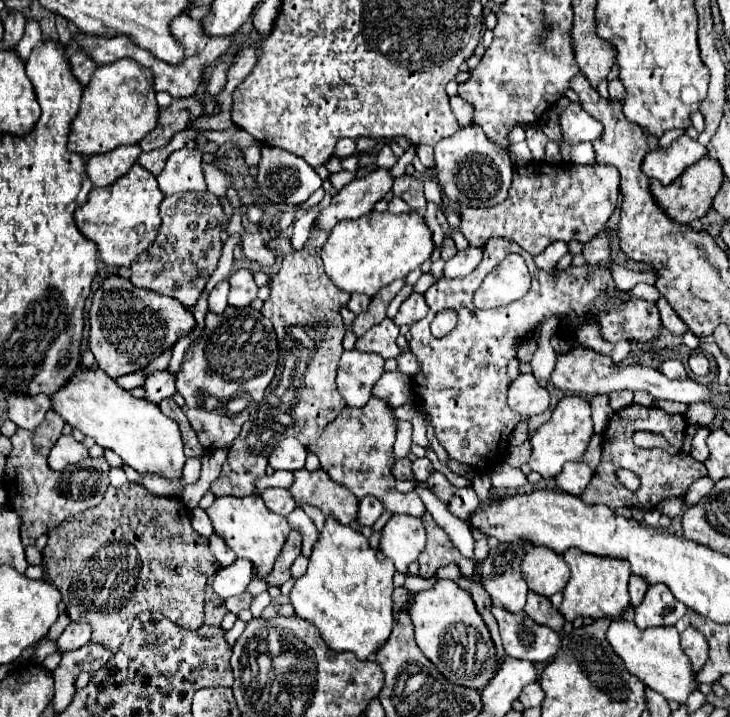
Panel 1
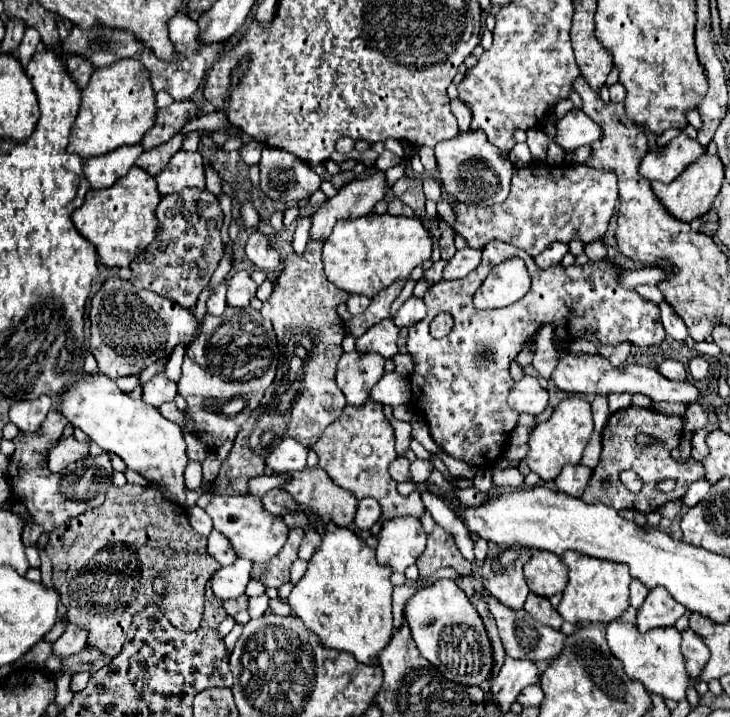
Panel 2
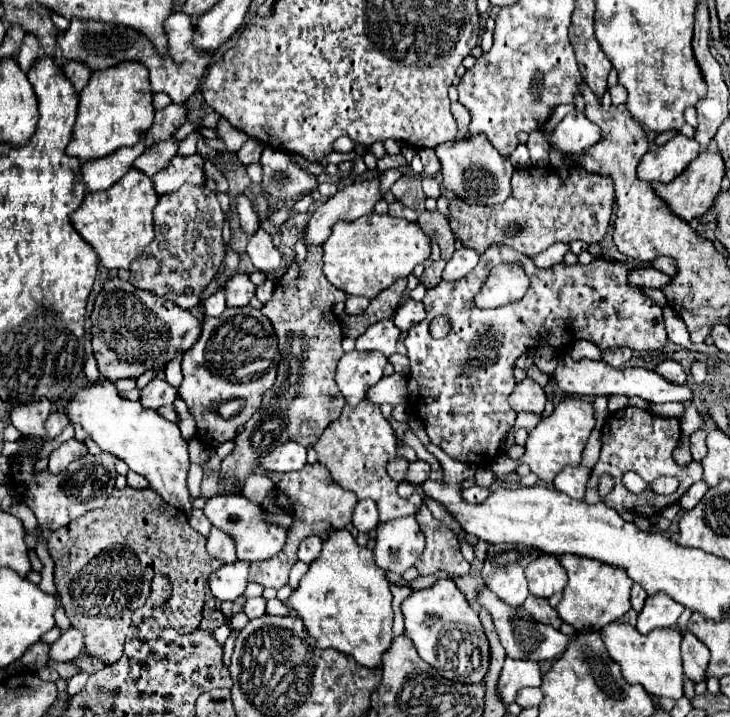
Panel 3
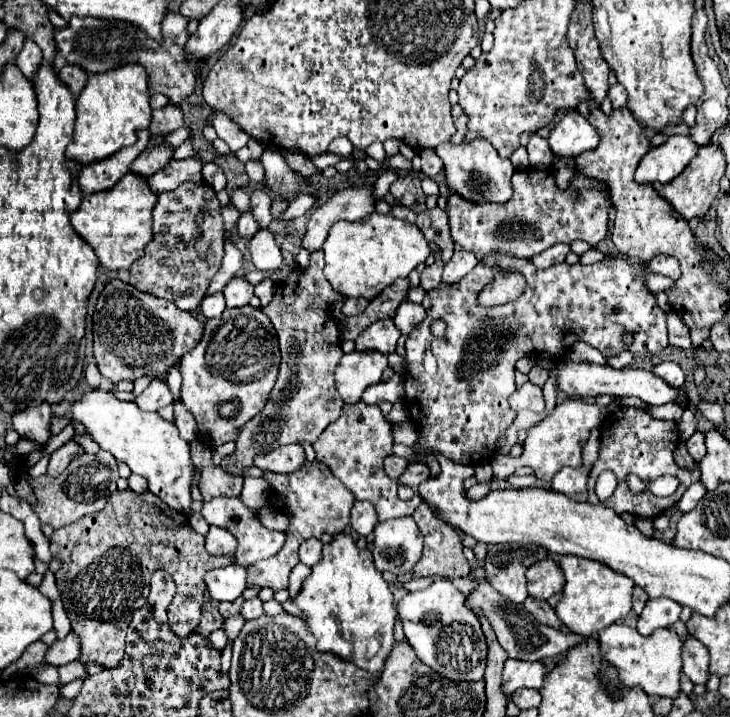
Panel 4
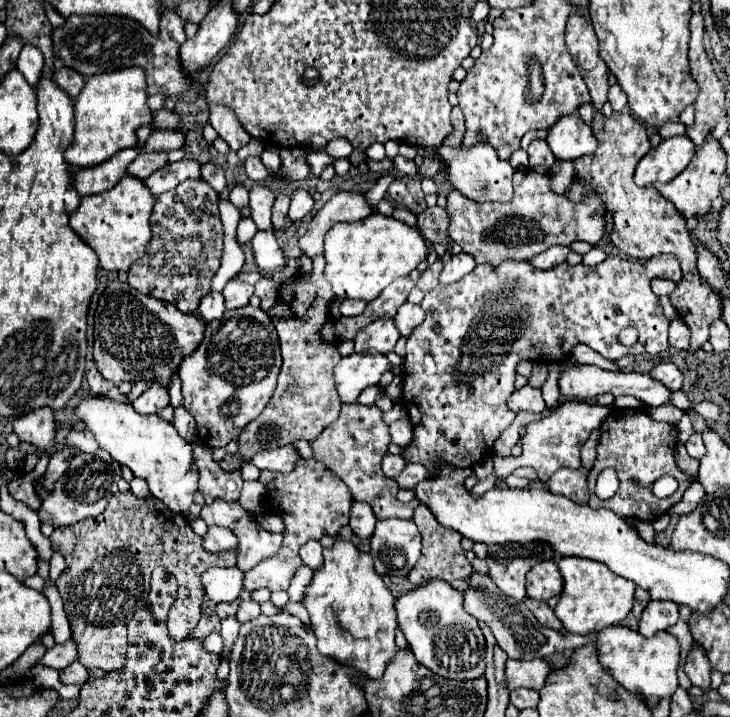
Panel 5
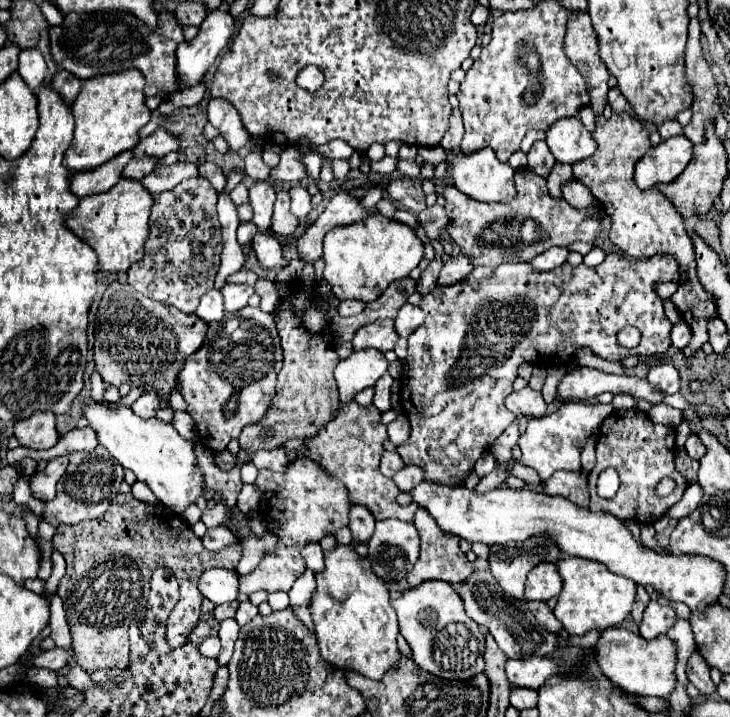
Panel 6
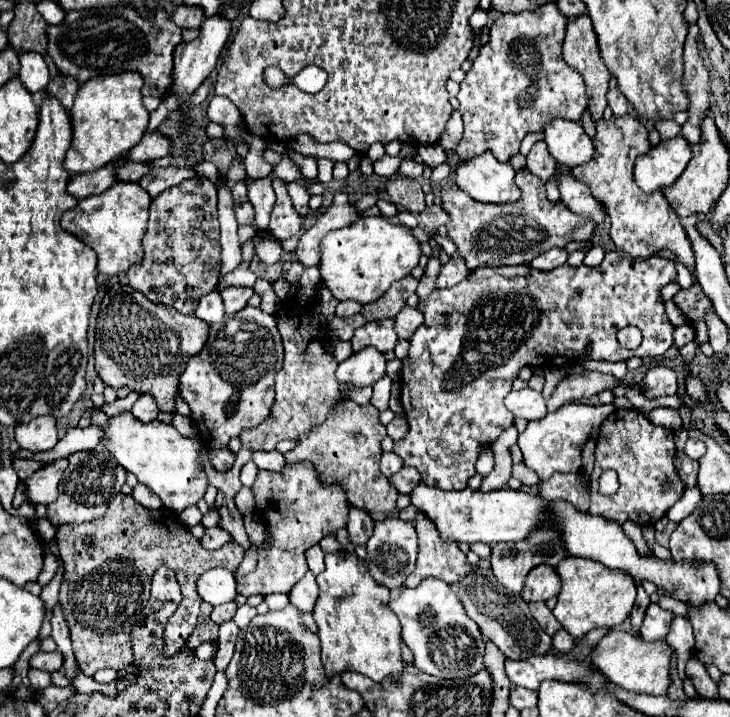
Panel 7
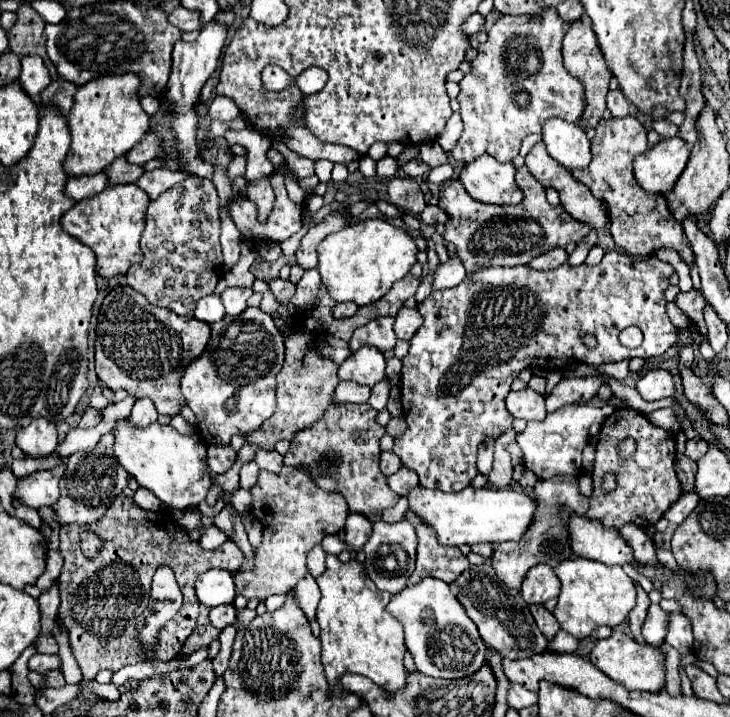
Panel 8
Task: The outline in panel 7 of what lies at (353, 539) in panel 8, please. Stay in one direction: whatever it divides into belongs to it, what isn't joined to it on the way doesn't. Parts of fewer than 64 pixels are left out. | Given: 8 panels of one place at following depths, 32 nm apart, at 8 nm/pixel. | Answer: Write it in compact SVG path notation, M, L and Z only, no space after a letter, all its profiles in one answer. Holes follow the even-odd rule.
M350 508L350 518L348 518L348 532L350 532L350 540L354 546L366 544L368 538L372 536L374 530L374 520L368 516L366 510L360 508Z

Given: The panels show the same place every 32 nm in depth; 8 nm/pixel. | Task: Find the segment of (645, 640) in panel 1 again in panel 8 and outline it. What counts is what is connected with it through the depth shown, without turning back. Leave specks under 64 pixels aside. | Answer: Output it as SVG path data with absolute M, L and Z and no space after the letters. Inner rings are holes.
M614 630L608 638L598 640L596 646L590 652L590 660L594 666L598 666L608 678L616 680L628 690L640 690L640 692L660 692L666 686L666 654L660 646L652 644L640 644L632 636Z

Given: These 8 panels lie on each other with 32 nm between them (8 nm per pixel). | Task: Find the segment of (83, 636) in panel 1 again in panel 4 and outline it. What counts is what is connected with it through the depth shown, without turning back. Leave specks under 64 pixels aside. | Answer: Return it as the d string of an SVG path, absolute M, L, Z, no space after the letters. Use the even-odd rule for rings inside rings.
M70 630L66 638L56 640L50 646L50 650L46 654L46 662L52 666L60 666L60 664L78 660L78 656L80 656L80 636L74 630Z

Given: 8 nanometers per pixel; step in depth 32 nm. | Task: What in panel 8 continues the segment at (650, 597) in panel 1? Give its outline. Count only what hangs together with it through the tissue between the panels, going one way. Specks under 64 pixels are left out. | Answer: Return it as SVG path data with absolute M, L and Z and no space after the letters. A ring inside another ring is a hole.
M650 604L648 616L642 626L642 636L648 644L662 644L668 634L668 612L664 612L658 604Z

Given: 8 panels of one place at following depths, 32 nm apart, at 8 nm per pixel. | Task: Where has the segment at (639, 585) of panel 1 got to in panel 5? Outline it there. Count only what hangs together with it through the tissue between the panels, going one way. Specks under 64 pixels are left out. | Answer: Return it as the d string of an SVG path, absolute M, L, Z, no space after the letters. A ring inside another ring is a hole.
M636 588L636 594L634 594L634 608L632 608L632 614L636 616L636 618L640 618L640 614L642 614L642 610L644 610L644 606L650 602L650 596L648 596L648 592L644 592L642 588Z

